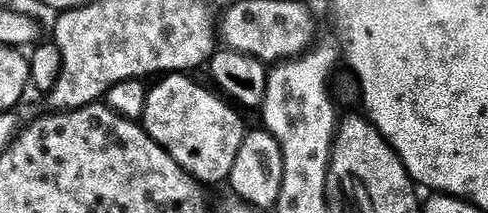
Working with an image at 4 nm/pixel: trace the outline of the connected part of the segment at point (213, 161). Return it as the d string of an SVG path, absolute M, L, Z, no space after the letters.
M172 72L156 82L159 83L147 91L147 103L141 119L147 135L161 144L161 148L177 160L179 167L199 183L226 183L233 172L245 133L245 125L239 119L240 111L224 101L214 89L211 91L198 86L186 73Z

